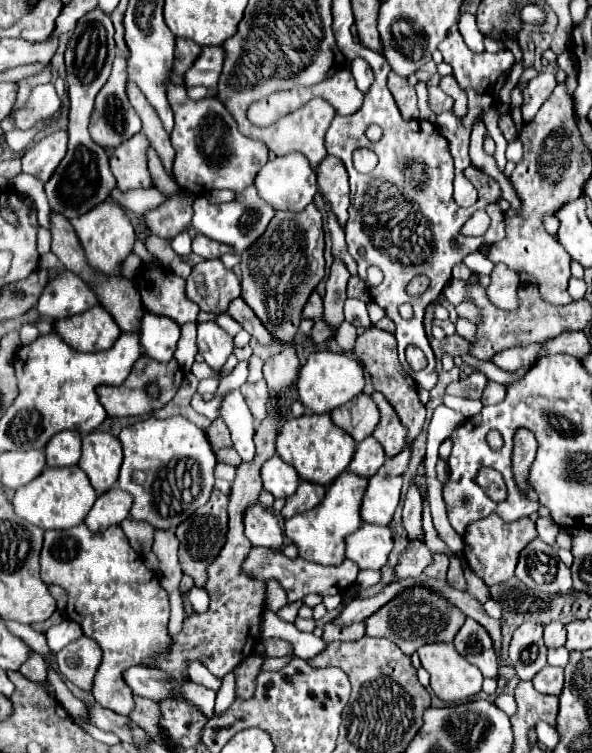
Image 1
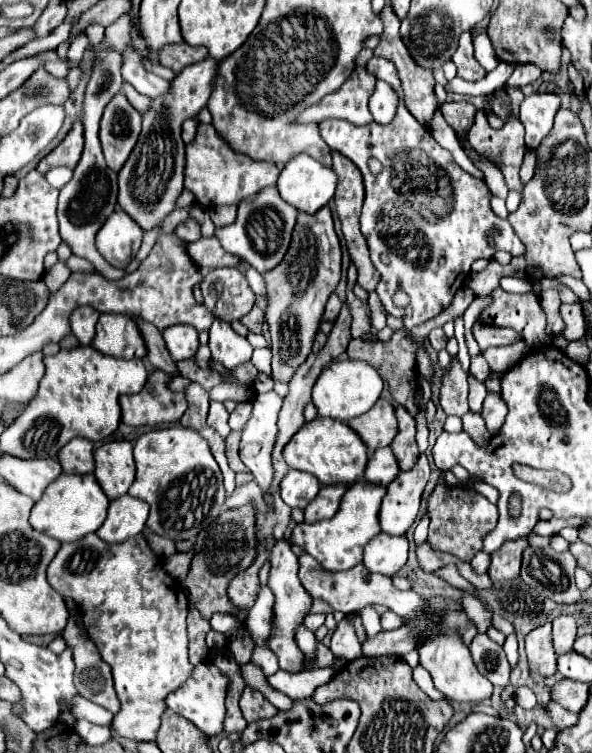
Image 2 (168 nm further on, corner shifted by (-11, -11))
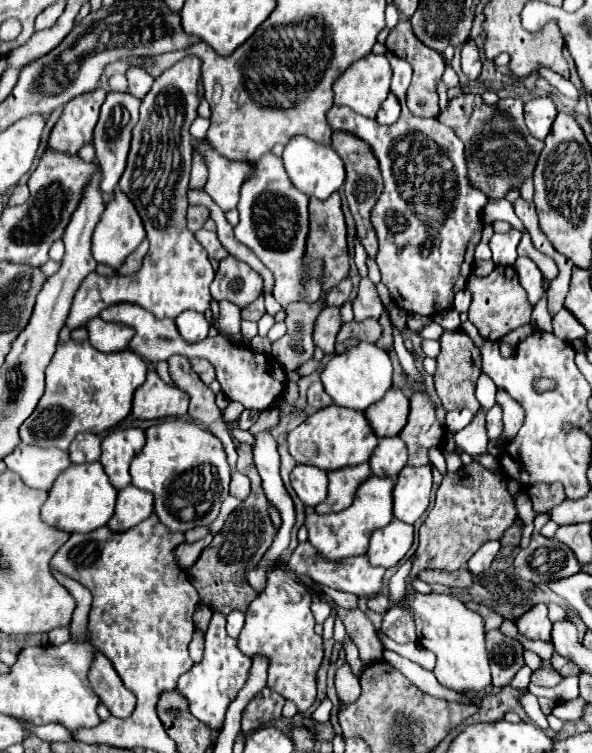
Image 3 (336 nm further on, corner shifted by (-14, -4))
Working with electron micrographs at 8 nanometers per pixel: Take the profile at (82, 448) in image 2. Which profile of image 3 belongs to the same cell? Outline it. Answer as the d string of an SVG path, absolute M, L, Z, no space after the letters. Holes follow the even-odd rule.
M78 434L70 446L70 460L74 464L96 462L100 458L100 438L96 434Z

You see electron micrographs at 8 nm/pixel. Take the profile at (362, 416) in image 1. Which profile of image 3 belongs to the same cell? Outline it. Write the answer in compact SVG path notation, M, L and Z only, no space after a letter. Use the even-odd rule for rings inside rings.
M390 388L388 394L380 402L376 402L376 406L370 406L366 410L366 416L376 436L386 438L400 434L402 426L408 420L408 412L410 412L408 396L398 388Z

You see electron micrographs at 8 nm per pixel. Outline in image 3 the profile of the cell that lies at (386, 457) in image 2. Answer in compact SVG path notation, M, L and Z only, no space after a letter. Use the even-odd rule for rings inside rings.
M392 436L392 438L380 440L368 464L374 476L396 478L398 472L406 466L406 462L408 462L408 450L404 440L400 436Z

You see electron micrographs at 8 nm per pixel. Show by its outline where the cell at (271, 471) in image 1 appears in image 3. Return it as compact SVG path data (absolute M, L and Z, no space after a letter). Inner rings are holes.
M298 464L292 470L290 480L292 480L294 492L298 494L298 498L306 506L318 506L328 496L328 476L326 476L326 470L320 470L316 466Z

